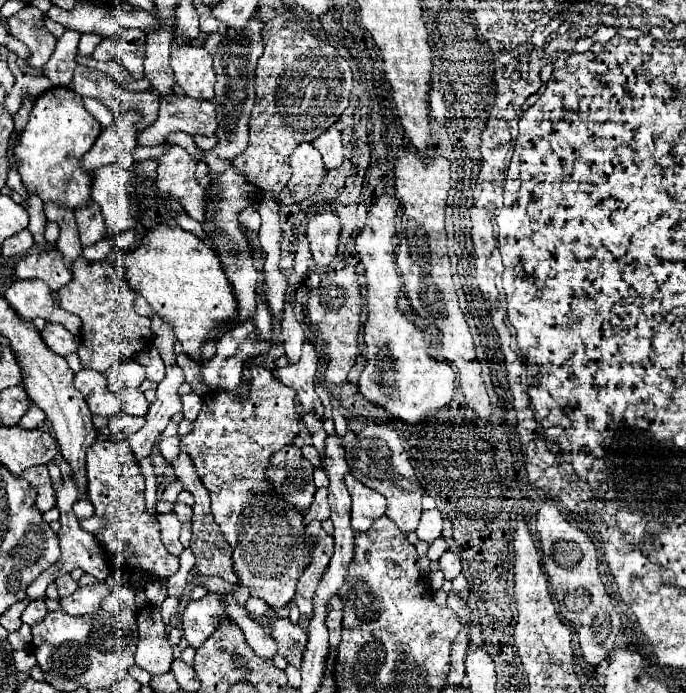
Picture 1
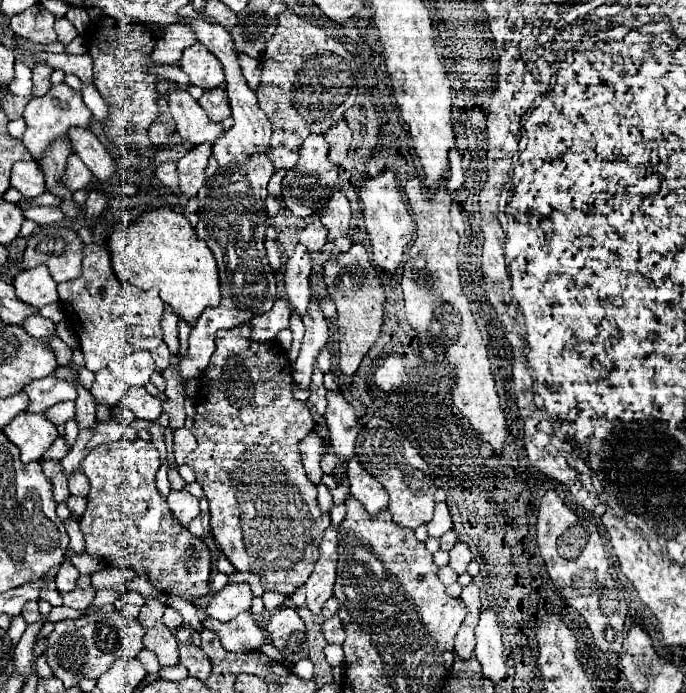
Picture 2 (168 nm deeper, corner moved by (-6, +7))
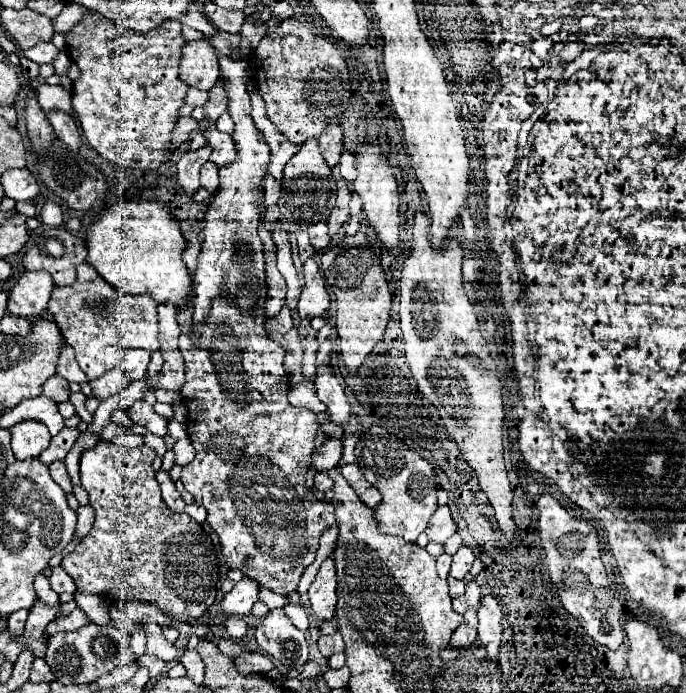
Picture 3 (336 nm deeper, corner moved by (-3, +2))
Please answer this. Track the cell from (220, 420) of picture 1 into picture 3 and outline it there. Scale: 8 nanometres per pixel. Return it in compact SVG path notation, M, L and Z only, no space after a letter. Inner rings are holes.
M213 301L213 309L209 309L209 321L205 321L205 325L201 327L201 337L199 337L197 343L193 343L191 337L189 337L191 329L181 331L179 349L185 357L185 383L181 385L181 395L185 399L187 413L189 413L187 415L187 421L189 421L187 423L187 433L189 433L189 439L193 443L195 451L197 451L195 459L189 465L183 467L181 481L183 481L185 489L195 495L195 503L203 505L207 509L207 523L211 525L211 529L221 539L221 547L223 547L223 555L225 555L227 565L231 569L241 569L245 573L245 577L255 579L261 587L271 589L273 593L289 595L289 593L297 591L297 583L299 583L299 577L301 577L303 569L315 561L315 553L317 553L317 547L319 547L319 537L327 527L331 527L335 523L335 513L333 513L331 503L319 501L305 485L309 455L313 455L313 437L315 437L315 431L317 431L317 415L311 413L309 409L293 407L287 401L289 377L287 377L285 367L283 367L285 351L279 343L271 341L265 335L263 323L265 323L265 311L261 307L249 309L249 313L245 313L245 311L237 309L237 305L229 305L229 301Z

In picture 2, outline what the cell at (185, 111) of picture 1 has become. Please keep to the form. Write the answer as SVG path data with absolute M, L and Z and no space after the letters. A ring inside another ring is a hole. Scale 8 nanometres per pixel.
M214 88L214 90L206 90L204 96L198 100L198 104L202 106L202 110L208 114L210 120L222 122L224 118L230 116L230 108L228 108L228 96L224 92L224 88Z

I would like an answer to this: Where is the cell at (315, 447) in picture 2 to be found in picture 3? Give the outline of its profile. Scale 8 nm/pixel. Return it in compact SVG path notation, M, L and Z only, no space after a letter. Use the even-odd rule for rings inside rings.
M327 439L327 443L313 453L311 457L311 467L317 469L317 471L329 471L333 467L339 465L341 461L341 455L343 455L343 443L341 439Z

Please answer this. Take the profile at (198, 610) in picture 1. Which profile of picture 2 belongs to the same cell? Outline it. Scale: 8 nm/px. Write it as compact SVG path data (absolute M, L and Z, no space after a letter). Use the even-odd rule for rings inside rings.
M228 584L220 592L216 592L206 606L206 616L216 618L220 622L228 622L234 616L250 610L252 592L248 584Z

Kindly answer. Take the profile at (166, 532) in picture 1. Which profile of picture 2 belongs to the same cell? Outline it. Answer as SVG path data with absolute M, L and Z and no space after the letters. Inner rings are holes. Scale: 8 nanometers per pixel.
M170 492L168 494L168 506L174 512L178 524L188 524L192 518L200 514L198 498L194 498L190 492Z

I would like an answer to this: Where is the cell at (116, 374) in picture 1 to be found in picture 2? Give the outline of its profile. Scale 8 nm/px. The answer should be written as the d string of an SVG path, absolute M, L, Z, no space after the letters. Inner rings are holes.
M138 350L126 356L120 364L118 376L128 386L146 386L150 380L150 374L156 370L154 360L148 350Z

